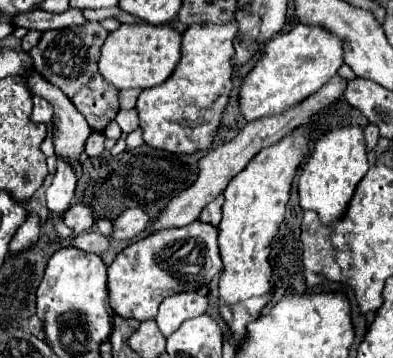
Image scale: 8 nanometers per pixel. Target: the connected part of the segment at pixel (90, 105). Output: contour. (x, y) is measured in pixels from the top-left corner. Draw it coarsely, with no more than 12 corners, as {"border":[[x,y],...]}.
{"border":[[99,22],[47,30],[33,68],[69,96],[93,132],[119,112],[103,84]]}

